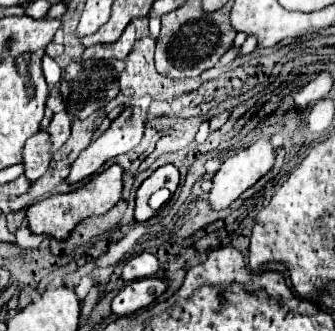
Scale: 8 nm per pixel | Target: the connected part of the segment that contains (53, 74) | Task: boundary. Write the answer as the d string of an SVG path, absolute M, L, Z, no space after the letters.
M45 56L45 58L43 58L43 74L45 74L45 78L47 78L47 84L51 86L51 84L57 84L57 82L59 82L59 78L61 78L61 68L57 66L57 62L55 62L53 58Z

